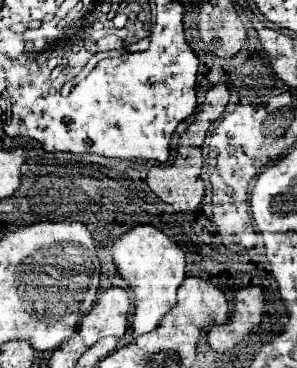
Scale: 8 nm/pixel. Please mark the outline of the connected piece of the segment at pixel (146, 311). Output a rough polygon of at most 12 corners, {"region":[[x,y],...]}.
{"region":[[141,224],[113,242],[135,292],[133,332],[177,304],[183,250]]}

